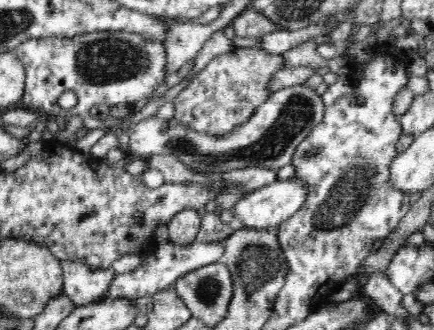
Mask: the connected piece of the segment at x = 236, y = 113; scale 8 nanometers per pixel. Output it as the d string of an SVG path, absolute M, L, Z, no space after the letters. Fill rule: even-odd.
M258 46L236 47L217 56L173 99L176 121L198 133L215 137L228 135L234 127L248 121L256 108L268 99L270 77L282 68L283 55L271 55Z

